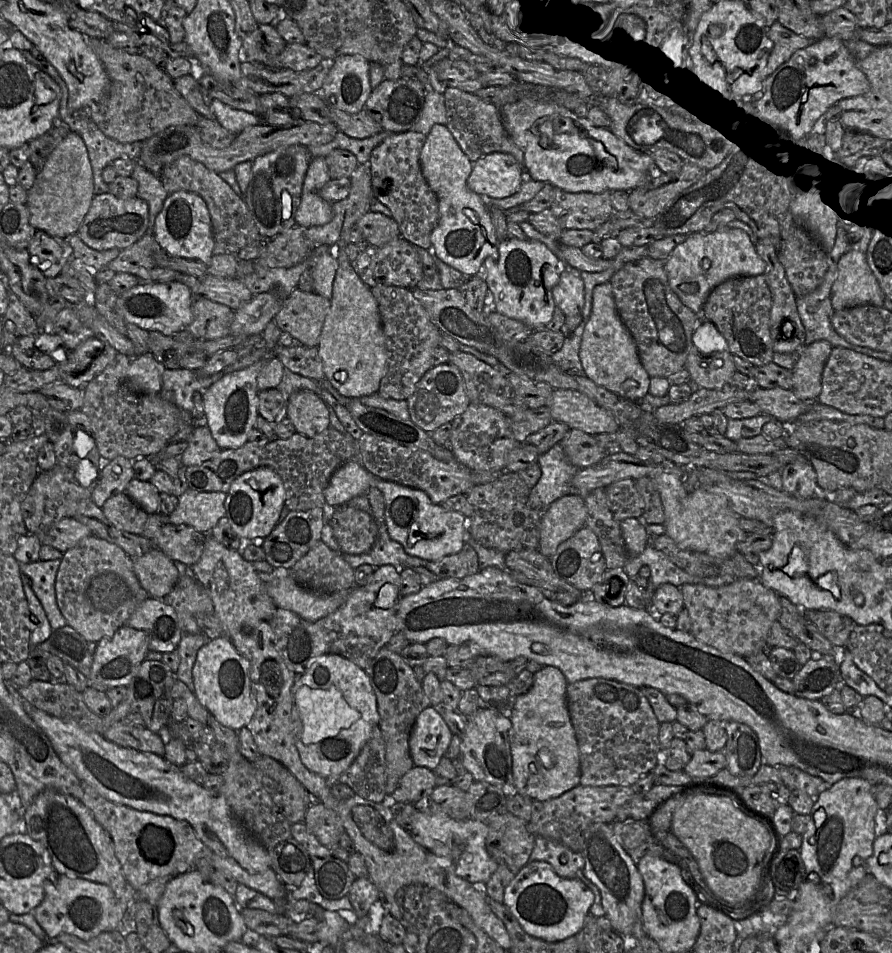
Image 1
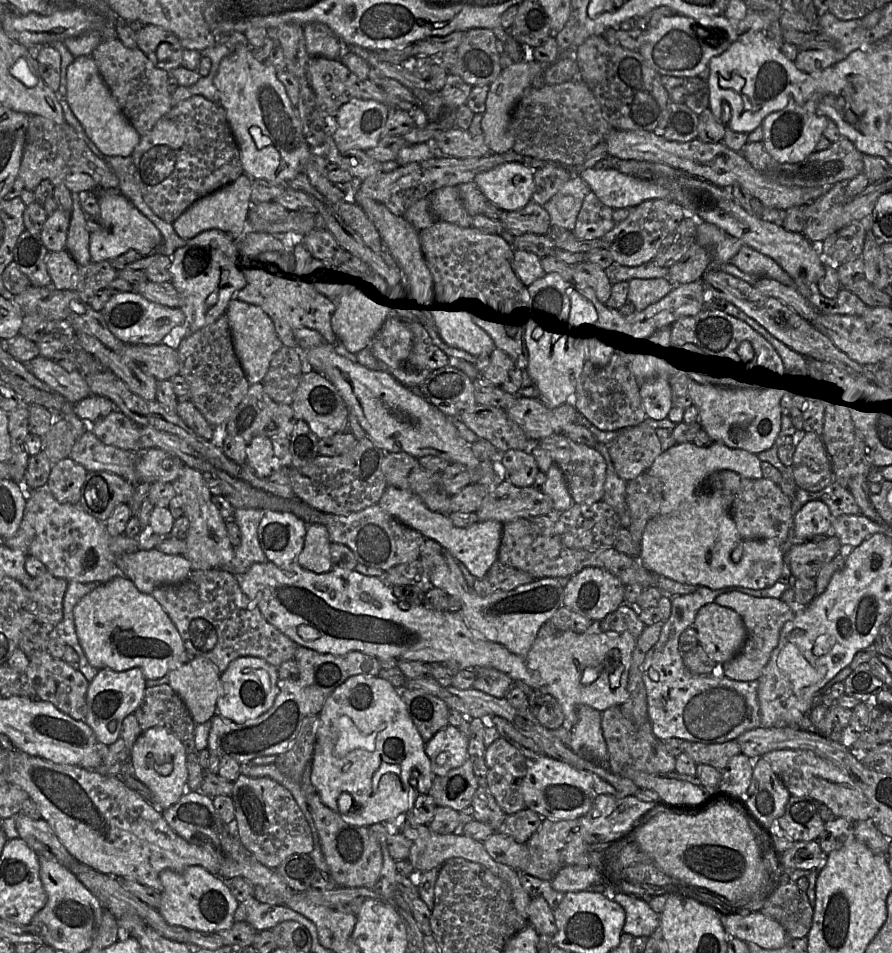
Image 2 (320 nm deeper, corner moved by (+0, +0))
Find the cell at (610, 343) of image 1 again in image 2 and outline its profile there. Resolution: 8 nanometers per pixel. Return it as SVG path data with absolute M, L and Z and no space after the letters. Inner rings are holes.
M664 379L648 380L639 386L643 408L647 417L663 420L673 407L670 384Z

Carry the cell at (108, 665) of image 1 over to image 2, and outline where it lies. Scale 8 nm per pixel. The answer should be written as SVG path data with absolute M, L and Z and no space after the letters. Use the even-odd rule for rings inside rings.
M140 668L126 671L101 669L89 682L86 694L87 712L84 721L94 732L101 747L111 745L120 737L123 719L133 714L138 708L146 688L146 679Z

